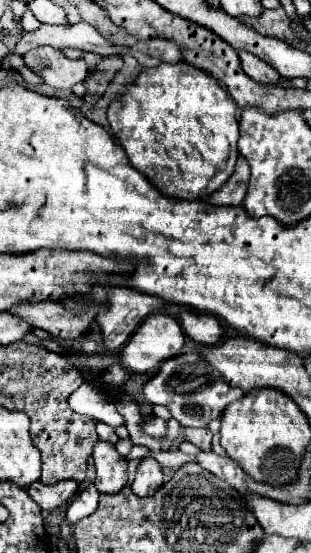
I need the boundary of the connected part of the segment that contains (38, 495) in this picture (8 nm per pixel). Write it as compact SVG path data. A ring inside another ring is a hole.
M35 482L33 486L29 486L29 496L37 502L37 506L41 506L41 510L55 510L59 506L65 506L75 494L77 494L77 482L59 482L57 486L43 486L41 482Z

